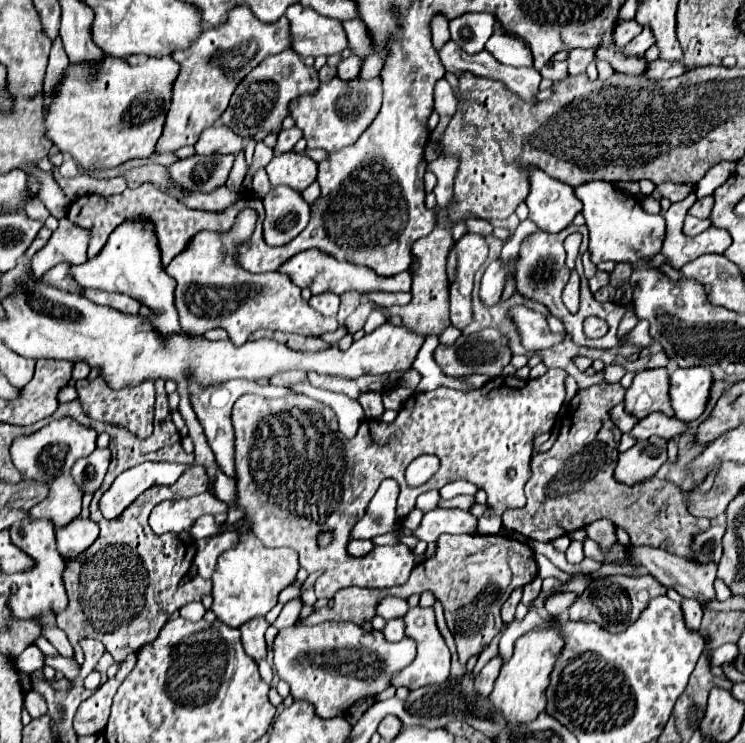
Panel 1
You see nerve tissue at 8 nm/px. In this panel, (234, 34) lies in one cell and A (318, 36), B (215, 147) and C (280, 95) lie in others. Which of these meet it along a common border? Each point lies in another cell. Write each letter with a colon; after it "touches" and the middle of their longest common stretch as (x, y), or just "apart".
A: touches (288, 30)
B: touches (202, 132)
C: touches (246, 76)

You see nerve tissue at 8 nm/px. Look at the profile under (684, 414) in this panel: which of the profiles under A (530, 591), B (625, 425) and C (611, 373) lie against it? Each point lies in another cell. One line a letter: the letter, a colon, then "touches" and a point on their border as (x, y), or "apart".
A: apart
B: apart
C: apart

